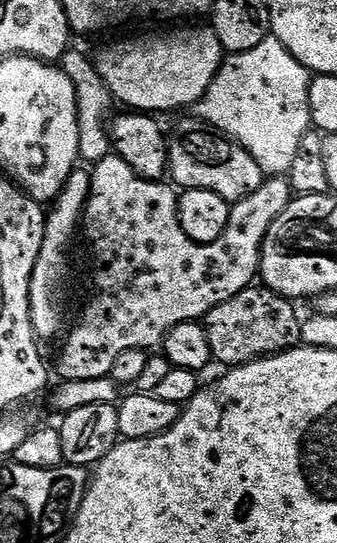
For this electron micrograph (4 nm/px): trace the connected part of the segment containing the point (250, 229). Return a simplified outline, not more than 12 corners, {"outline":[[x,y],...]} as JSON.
{"outline":[[114,152],[79,233],[92,299],[56,366],[109,377],[253,285],[294,197],[265,177],[226,232],[182,232],[178,194]]}

